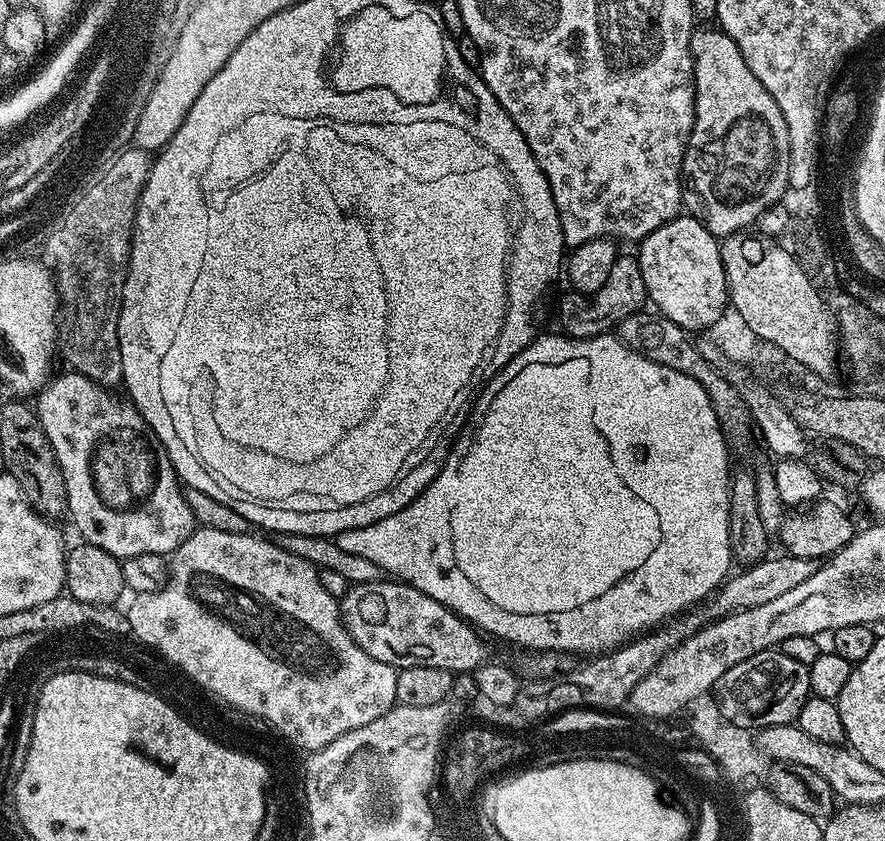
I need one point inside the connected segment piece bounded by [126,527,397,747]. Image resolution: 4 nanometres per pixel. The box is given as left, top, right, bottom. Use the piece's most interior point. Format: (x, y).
(246, 617)

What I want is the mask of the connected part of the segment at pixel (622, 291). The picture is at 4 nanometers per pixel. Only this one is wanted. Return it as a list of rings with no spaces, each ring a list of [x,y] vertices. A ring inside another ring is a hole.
[[[617,255],[614,270],[610,270],[610,278],[602,285],[602,290],[585,294],[575,290],[560,300],[560,328],[563,335],[574,340],[589,340],[592,336],[603,336],[619,329],[623,320],[637,315],[640,307],[646,304],[646,282],[642,282],[642,270],[639,259],[635,255]]]

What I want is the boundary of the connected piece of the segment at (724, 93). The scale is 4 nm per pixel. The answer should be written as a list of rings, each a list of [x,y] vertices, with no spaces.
[[[700,26],[692,34],[692,78],[696,81],[696,113],[692,123],[692,132],[688,136],[688,149],[684,152],[684,162],[682,165],[682,204],[691,215],[710,230],[710,234],[717,238],[733,236],[735,232],[742,232],[751,229],[762,210],[766,210],[774,204],[779,204],[785,199],[784,192],[789,191],[788,170],[790,166],[790,134],[786,126],[786,118],[782,118],[782,110],[778,110],[778,102],[770,98],[770,90],[754,78],[754,70],[746,66],[746,58],[742,58],[742,50],[734,46],[734,42],[719,27]]]

